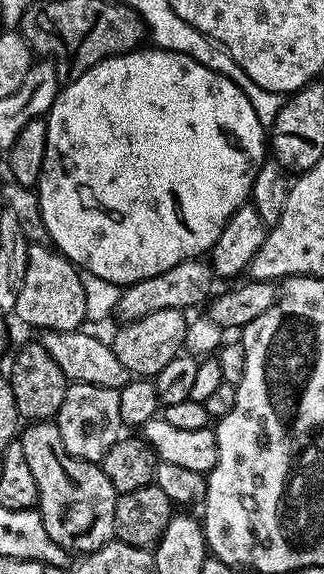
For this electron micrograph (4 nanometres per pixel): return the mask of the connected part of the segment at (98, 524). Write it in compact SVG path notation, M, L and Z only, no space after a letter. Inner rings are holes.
M33 421L24 427L18 440L38 484L38 513L50 540L76 556L90 555L108 545L116 538L114 508L118 495L104 469L95 462L70 456L55 421Z

